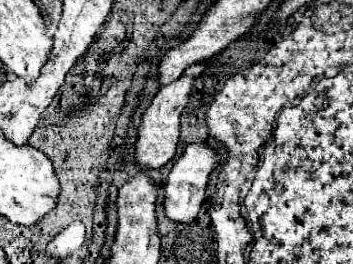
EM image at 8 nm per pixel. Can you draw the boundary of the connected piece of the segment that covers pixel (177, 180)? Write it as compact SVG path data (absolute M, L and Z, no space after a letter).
M188 144L182 156L174 162L168 182L166 182L166 196L164 196L164 212L172 222L192 222L204 202L204 192L208 184L210 170L216 166L220 156L208 144Z

